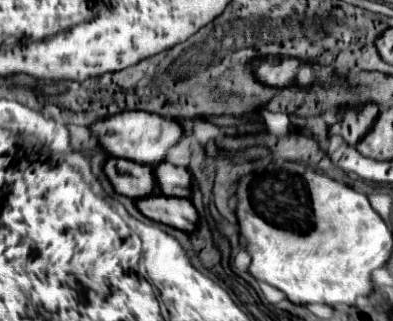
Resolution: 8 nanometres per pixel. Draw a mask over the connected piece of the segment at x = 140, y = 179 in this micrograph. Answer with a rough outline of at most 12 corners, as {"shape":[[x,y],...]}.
{"shape":[[110,156],[104,174],[132,200],[154,194],[150,166]]}

